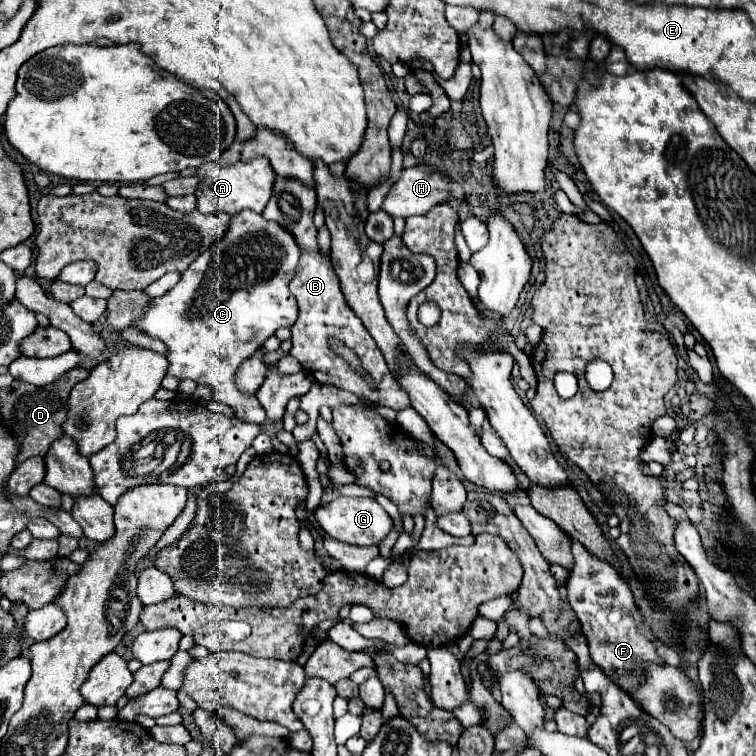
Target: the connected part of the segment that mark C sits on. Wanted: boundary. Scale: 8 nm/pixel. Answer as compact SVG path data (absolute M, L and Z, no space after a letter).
M245 209L231 217L225 235L189 265L189 269L181 275L181 281L171 291L153 299L151 309L137 323L137 329L151 337L159 337L167 345L167 375L191 379L197 385L209 385L215 399L231 407L237 419L263 425L267 421L263 407L257 403L257 397L237 389L235 373L239 365L253 357L255 351L263 347L265 339L269 339L279 327L291 327L295 323L299 309L293 293L289 291L289 281L297 271L299 257L301 249L289 231L285 231L279 223L265 221L259 213Z

